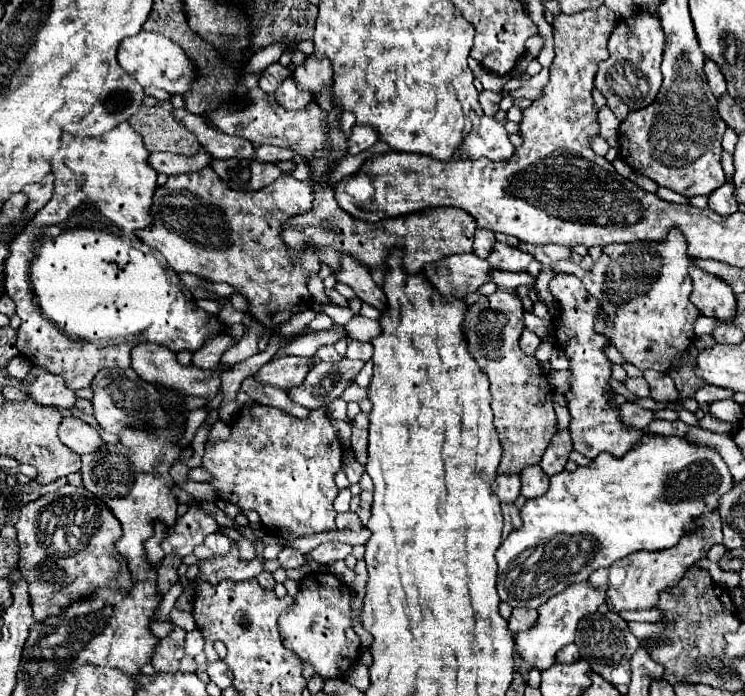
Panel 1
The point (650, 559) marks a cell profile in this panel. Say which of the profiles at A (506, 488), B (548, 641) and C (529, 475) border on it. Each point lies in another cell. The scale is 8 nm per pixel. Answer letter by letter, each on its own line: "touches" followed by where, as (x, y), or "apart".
A: apart
B: touches (606, 592)
C: apart

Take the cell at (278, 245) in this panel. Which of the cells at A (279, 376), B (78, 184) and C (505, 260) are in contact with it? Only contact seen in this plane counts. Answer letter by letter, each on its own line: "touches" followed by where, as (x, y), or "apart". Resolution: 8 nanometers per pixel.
A: apart
B: touches (149, 211)
C: apart

